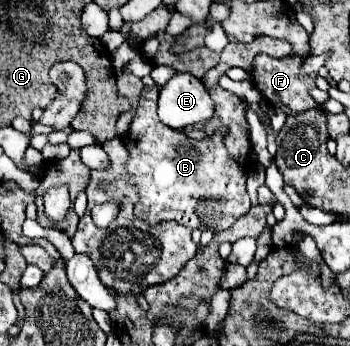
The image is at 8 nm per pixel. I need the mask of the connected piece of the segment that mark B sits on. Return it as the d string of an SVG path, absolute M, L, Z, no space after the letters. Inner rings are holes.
M157 86L143 88L129 132L123 136L123 144L129 150L127 172L131 174L133 182L139 186L139 196L141 196L141 202L135 206L135 216L151 226L163 220L175 220L183 226L191 226L191 230L199 228L201 232L211 230L217 234L221 230L227 230L237 218L247 214L251 208L251 200L245 190L245 176L247 176L245 168L241 166L241 162L235 162L235 158L227 154L227 148L223 144L223 134L227 134L227 130L219 128L207 140L191 140L183 132L171 130L169 126L161 124L161 120L157 118L157 94L159 94Z

